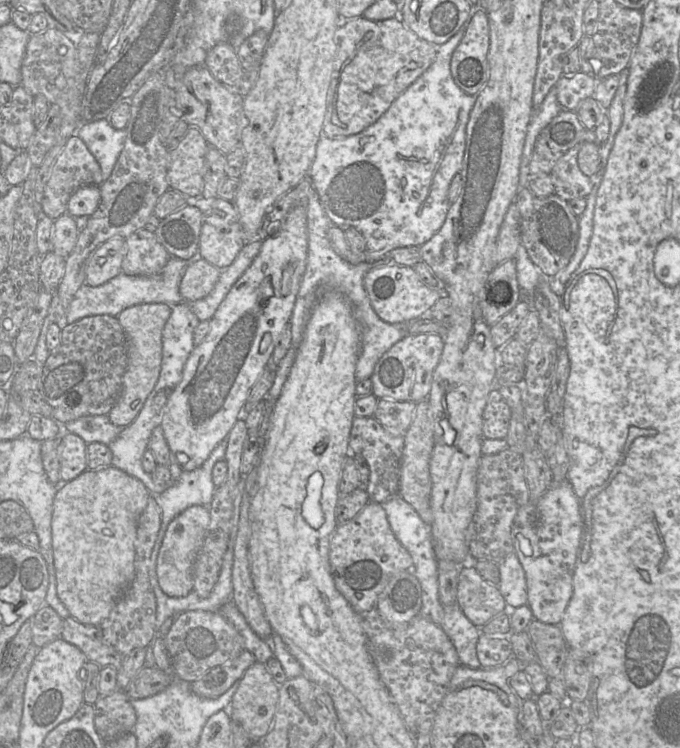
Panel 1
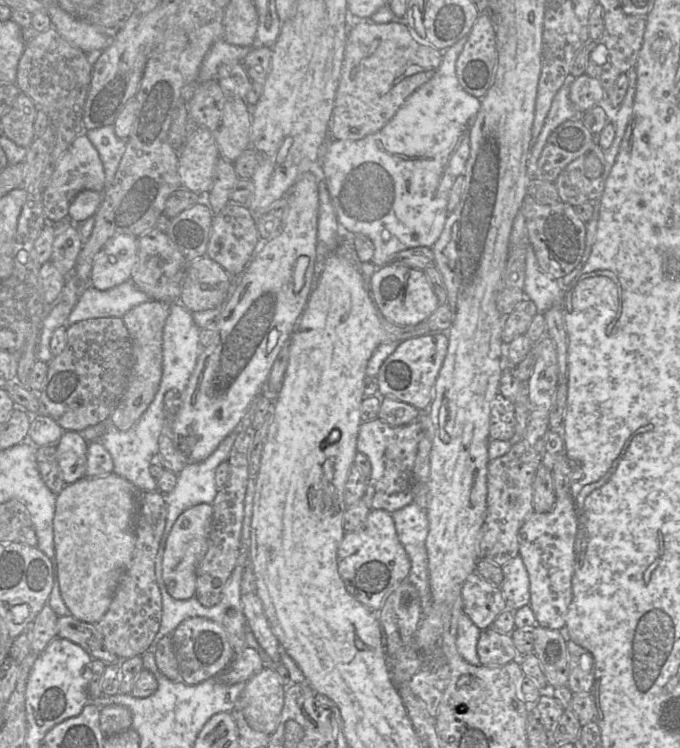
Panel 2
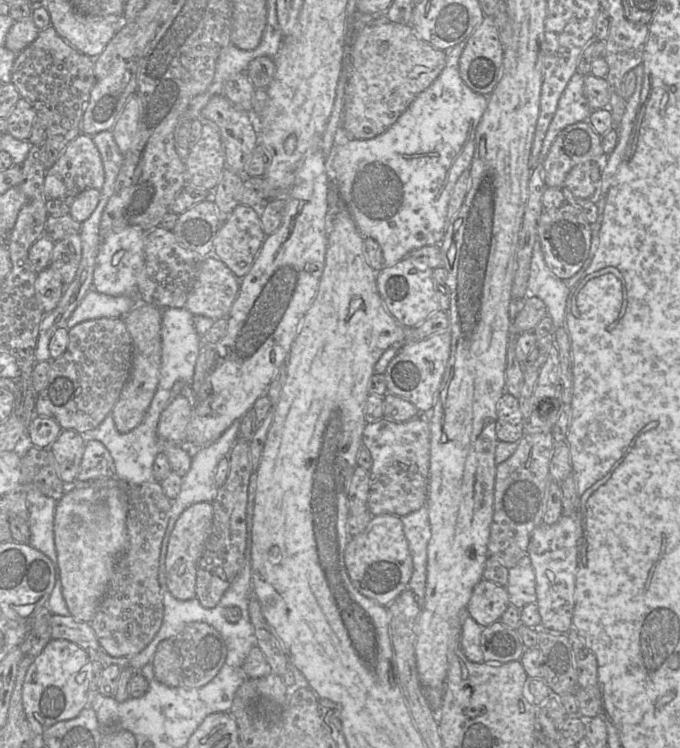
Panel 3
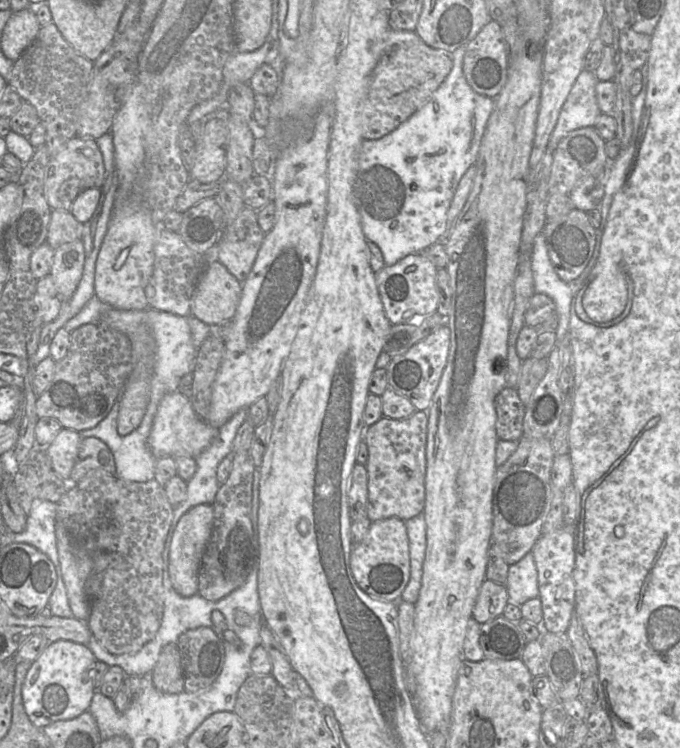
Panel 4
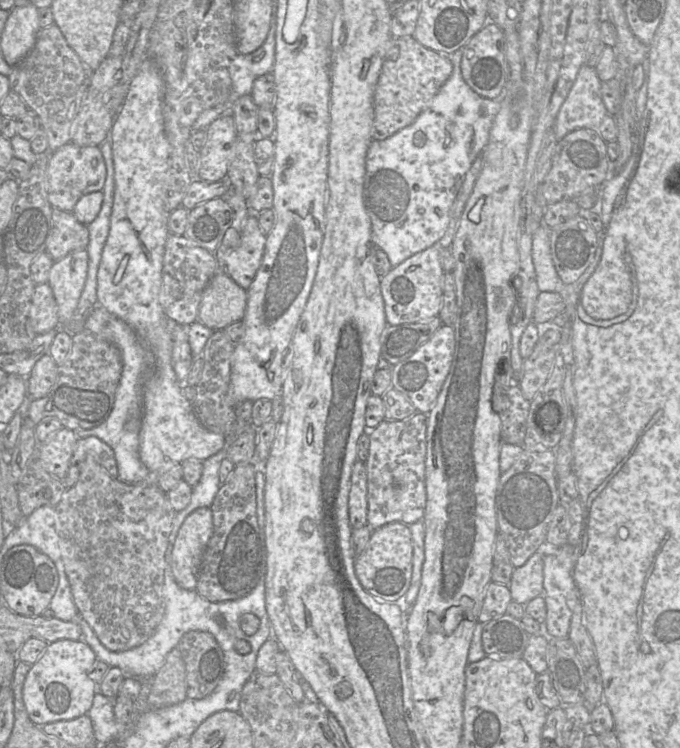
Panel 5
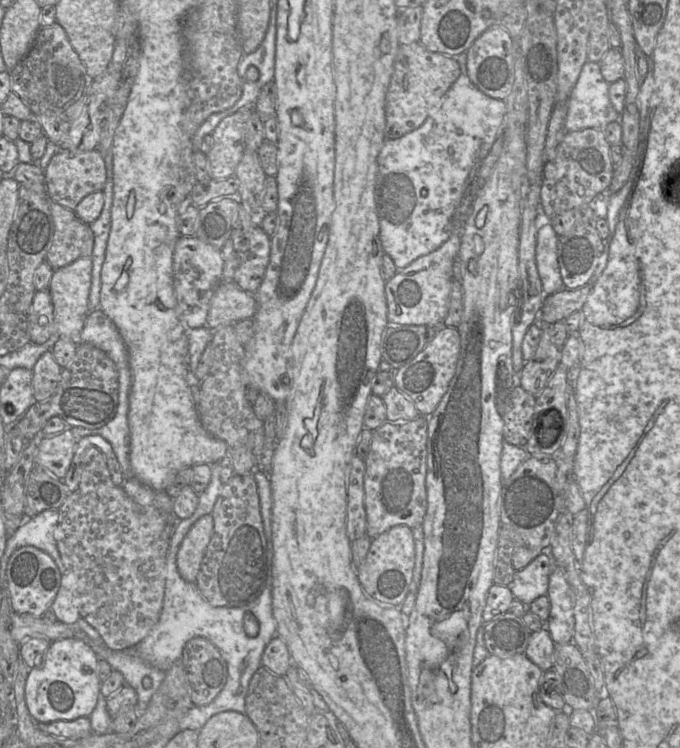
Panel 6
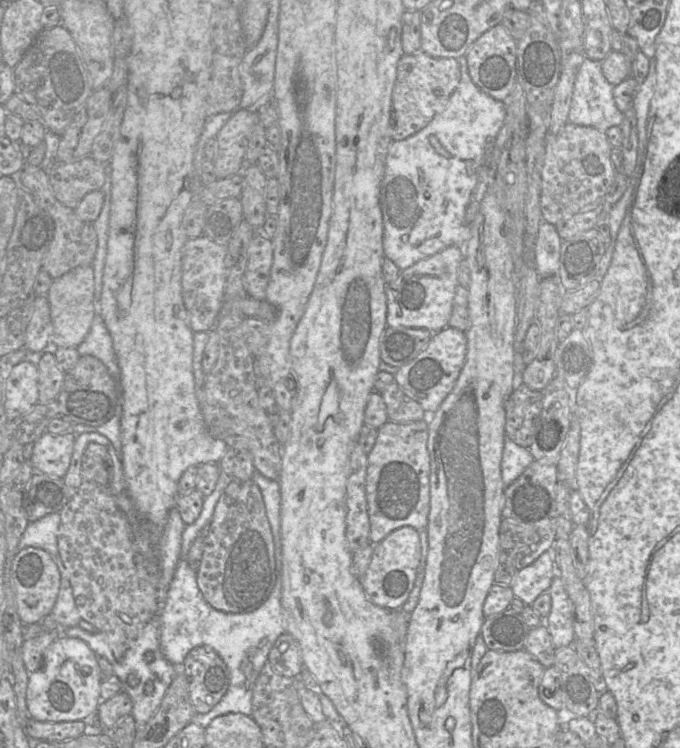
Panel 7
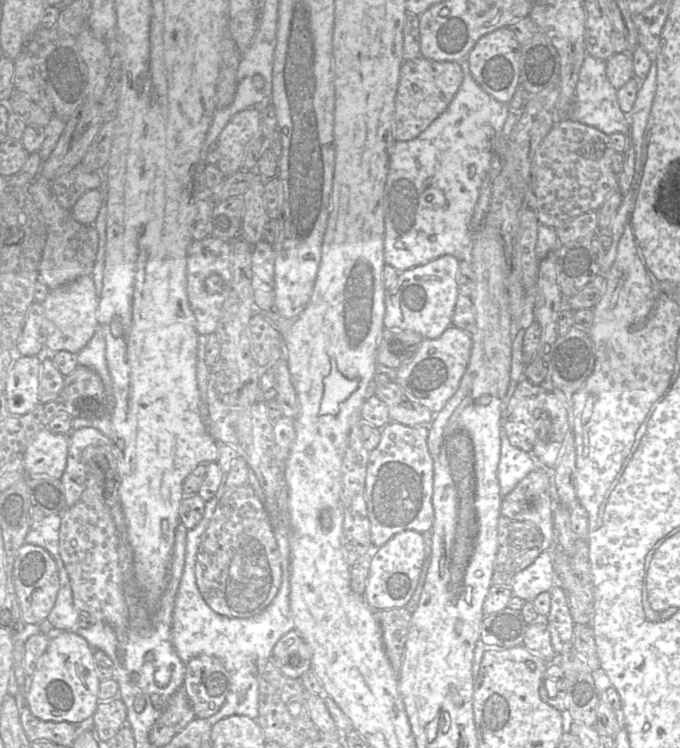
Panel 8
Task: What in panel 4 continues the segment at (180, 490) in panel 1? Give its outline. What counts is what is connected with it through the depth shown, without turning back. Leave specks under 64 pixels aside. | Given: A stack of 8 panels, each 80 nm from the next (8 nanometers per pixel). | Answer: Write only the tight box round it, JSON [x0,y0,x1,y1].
[165,409,248,547]

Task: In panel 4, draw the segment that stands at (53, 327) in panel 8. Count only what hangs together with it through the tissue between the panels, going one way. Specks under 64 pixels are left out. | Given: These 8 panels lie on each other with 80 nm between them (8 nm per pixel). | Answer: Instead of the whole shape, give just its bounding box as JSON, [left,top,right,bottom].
[49,239,85,301]

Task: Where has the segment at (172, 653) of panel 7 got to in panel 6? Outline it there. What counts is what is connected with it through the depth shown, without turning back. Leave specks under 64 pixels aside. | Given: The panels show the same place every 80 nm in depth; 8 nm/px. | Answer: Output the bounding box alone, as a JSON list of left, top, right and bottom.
[121,552,278,732]

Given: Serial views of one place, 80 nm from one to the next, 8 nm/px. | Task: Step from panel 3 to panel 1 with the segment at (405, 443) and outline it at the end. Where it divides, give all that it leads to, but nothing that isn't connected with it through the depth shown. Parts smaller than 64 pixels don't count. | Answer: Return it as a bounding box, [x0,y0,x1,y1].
[349,416,404,504]

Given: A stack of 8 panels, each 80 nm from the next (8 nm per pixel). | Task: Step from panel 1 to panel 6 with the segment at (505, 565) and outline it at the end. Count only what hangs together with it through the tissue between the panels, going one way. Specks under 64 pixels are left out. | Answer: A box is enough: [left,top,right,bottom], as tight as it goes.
[508,553,555,606]

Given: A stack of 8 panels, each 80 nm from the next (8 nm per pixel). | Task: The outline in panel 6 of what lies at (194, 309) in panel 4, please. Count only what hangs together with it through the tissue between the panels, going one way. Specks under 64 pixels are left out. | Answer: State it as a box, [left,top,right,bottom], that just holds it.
[206,280,257,330]

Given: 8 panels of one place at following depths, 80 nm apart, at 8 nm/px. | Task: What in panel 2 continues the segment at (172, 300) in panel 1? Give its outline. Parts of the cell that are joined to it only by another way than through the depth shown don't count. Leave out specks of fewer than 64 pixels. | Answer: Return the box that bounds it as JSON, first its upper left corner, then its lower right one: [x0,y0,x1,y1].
[66,280,151,327]

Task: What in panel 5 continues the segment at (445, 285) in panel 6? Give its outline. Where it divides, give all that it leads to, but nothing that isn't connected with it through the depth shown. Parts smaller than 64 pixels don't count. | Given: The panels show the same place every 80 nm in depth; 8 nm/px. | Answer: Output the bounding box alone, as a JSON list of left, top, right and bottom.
[381,156,483,326]

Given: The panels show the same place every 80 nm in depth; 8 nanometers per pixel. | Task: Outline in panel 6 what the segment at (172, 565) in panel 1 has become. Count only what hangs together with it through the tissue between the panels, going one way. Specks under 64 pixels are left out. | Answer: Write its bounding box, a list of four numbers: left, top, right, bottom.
[176,514,213,583]

